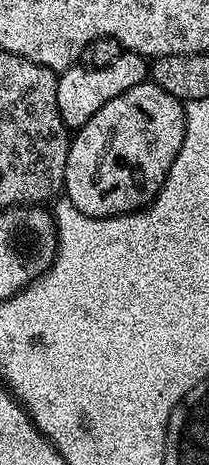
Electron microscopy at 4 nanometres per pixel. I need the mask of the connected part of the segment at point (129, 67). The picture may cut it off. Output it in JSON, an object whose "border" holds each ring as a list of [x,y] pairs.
{"border":[[[121,51],[114,63],[106,67],[86,67],[75,64],[63,70],[57,76],[58,83],[58,115],[62,115],[62,123],[70,131],[80,129],[90,123],[90,115],[95,115],[101,107],[106,107],[110,99],[118,99],[122,91],[130,91],[130,87],[138,87],[138,83],[149,80],[150,65],[139,53]]]}

